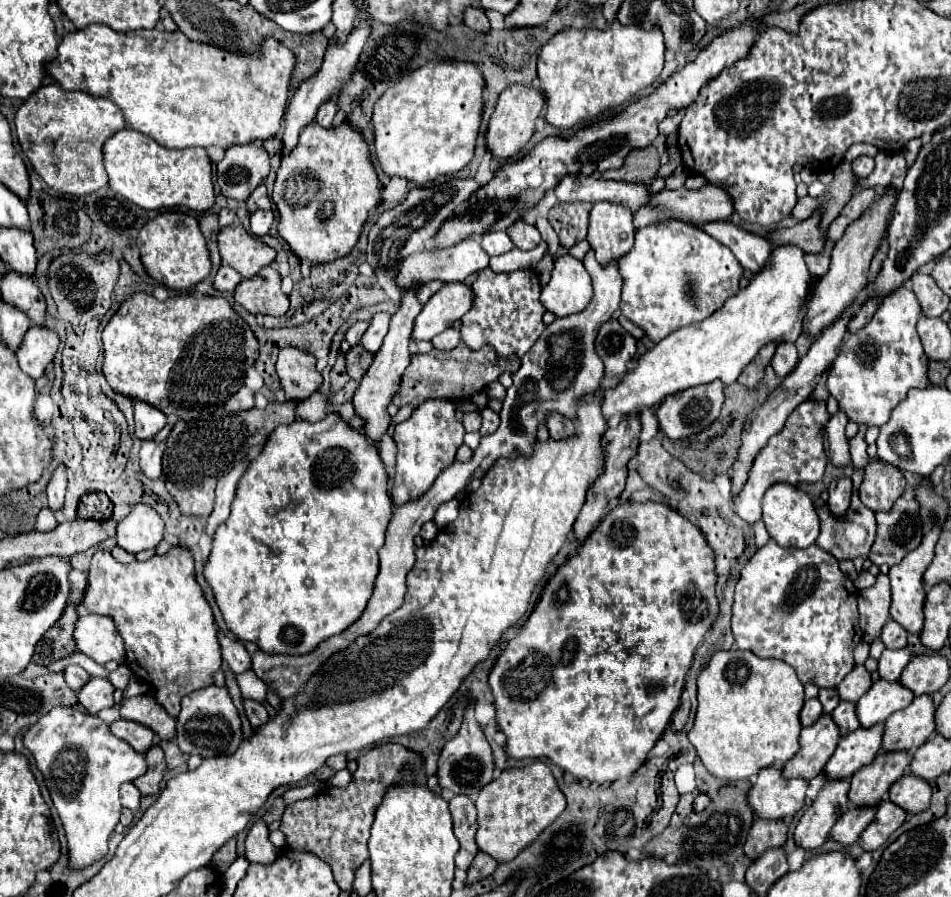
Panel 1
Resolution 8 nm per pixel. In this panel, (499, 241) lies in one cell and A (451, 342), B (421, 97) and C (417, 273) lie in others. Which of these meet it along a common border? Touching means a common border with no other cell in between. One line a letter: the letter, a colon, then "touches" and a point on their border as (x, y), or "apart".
A: apart
B: apart
C: touches (484, 249)

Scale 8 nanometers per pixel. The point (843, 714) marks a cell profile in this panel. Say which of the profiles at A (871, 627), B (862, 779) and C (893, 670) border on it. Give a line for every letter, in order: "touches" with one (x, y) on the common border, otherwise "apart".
A: apart
B: apart
C: apart

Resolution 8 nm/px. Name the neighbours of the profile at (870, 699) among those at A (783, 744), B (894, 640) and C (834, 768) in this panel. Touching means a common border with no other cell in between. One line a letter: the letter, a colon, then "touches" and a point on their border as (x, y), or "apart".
A: apart
B: apart
C: touches (873, 725)

